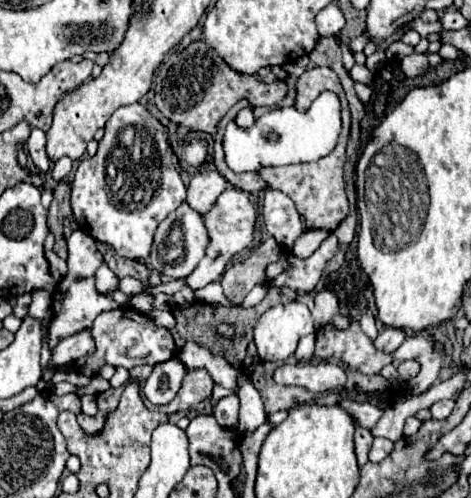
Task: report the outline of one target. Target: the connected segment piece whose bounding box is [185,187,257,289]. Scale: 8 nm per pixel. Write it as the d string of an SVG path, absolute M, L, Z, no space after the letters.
M227 187L225 193L221 193L221 197L217 197L213 209L209 209L209 213L203 215L203 221L205 221L205 227L209 231L211 241L207 245L207 251L205 251L205 257L201 259L201 263L185 279L191 289L201 289L213 281L219 281L227 263L231 261L231 257L251 245L253 229L255 229L255 221L257 221L257 209L249 201L249 195L245 191L239 191L235 187Z

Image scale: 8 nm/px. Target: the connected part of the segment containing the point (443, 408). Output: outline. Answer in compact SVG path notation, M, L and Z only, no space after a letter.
M453 399L437 401L437 403L431 405L431 415L433 415L433 419L439 419L439 421L441 421L441 419L447 419L447 417L451 415L453 407L455 407L455 401L453 401Z

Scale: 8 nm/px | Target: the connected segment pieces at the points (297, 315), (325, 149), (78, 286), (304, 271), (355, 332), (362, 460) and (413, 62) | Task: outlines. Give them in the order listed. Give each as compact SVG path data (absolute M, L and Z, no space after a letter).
M293 301L267 309L257 319L253 341L263 361L285 361L295 353L299 339L313 331L313 317L307 305Z
M321 93L309 111L299 113L295 107L281 107L261 115L253 127L241 129L235 121L231 121L225 129L223 151L227 165L235 173L259 171L265 165L291 165L317 161L333 151L337 143L337 135L341 131L341 105L335 93Z
M73 231L73 235L67 239L67 247L69 247L69 259L67 259L69 273L67 273L67 277L61 279L61 283L57 285L57 289L53 293L53 317L51 317L51 327L49 327L49 347L53 347L57 341L61 341L65 337L77 335L83 329L91 327L93 319L99 313L119 307L115 301L107 299L105 295L101 295L95 289L93 273L103 263L103 255L97 251L95 239L83 231Z
M331 233L307 259L299 259L291 251L281 251L279 259L265 269L267 281L271 285L287 285L295 291L311 293L323 277L327 261L335 255L337 245L337 237Z
M351 321L347 331L337 331L331 325L319 329L315 355L321 359L339 357L351 369L357 369L365 375L379 375L379 371L387 365L387 357L391 357L391 361L395 359L395 355L377 351L357 321Z
M357 427L357 431L355 431L355 453L357 453L357 463L359 463L359 467L367 463L367 453L369 453L369 449L371 449L371 445L373 445L373 439L375 439L375 437L373 437L371 429Z
M413 53L413 55L407 55L401 59L401 69L407 77L417 77L421 73L425 73L425 69L429 67L427 63L427 55L423 53Z

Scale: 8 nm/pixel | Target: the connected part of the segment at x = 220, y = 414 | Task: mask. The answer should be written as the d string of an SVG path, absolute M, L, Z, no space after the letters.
M229 395L223 397L213 411L213 417L217 419L217 423L225 429L237 427L237 415L239 415L239 397L237 395Z

